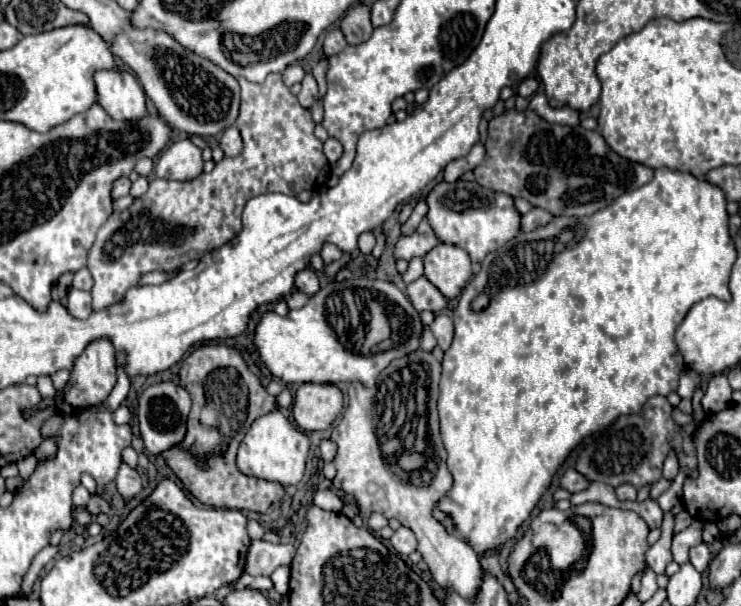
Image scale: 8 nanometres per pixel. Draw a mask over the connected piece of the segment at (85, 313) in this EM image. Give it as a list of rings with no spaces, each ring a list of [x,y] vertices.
[[[70,290],[68,292],[68,304],[66,304],[66,308],[68,308],[68,312],[74,316],[74,318],[78,318],[78,320],[84,320],[84,318],[88,318],[90,314],[92,314],[92,296],[90,296],[90,292],[84,292],[84,290]]]

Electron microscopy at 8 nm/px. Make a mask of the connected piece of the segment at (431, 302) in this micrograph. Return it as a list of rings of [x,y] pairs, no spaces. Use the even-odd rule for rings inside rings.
[[[424,276],[414,280],[412,284],[408,284],[408,298],[418,312],[430,310],[430,312],[438,314],[448,304],[448,300],[442,296],[442,292]]]

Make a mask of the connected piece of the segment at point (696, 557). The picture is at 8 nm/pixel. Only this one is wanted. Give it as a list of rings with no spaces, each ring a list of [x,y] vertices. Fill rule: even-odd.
[[[704,542],[690,550],[690,562],[698,572],[706,572],[710,566],[710,560],[712,560],[712,554]]]

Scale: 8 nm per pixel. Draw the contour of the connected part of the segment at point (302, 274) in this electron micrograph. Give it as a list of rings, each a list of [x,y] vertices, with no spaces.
[[[304,268],[296,274],[294,278],[294,284],[298,290],[306,292],[308,296],[314,296],[318,290],[320,290],[320,284],[318,284],[318,274],[312,270],[312,268]]]

